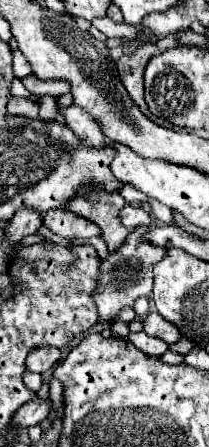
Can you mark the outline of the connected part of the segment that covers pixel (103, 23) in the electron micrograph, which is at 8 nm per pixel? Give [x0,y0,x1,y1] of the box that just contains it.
[92,16,140,38]

